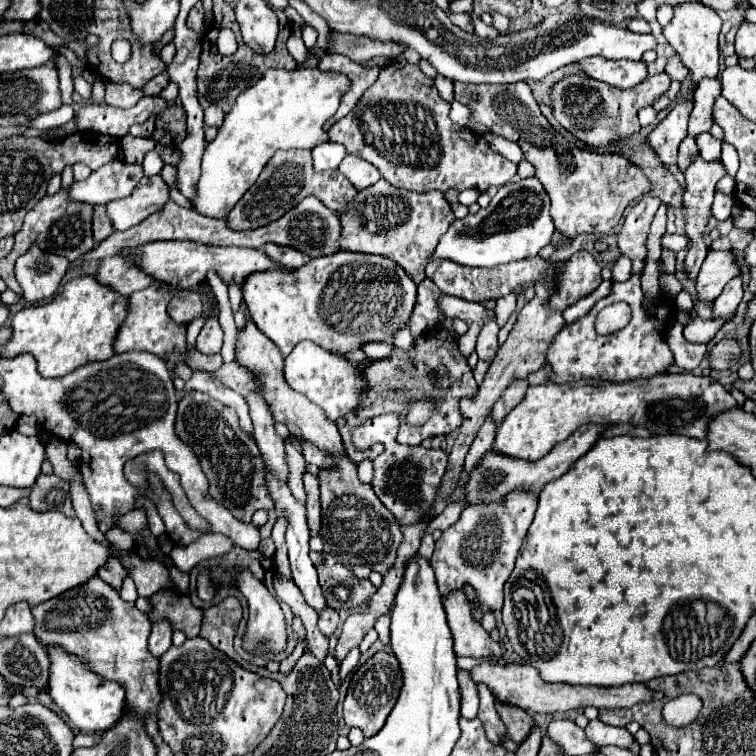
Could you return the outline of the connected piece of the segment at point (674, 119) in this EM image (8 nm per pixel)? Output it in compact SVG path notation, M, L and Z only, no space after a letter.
M692 100L678 102L668 116L646 136L646 144L660 156L664 164L674 164L678 156L678 146L686 138L688 116L694 108Z

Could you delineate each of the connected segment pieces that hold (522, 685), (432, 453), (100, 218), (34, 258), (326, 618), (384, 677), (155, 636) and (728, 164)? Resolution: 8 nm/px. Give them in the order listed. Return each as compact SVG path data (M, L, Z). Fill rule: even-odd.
M482 662L470 670L470 678L474 684L486 684L490 692L494 694L496 700L502 704L510 704L516 708L522 708L526 712L568 712L572 708L630 708L636 702L642 700L652 700L652 698L662 698L660 692L648 690L644 684L622 684L622 686L612 686L612 688L598 688L598 686L570 686L570 684L546 684L540 676L538 670L528 666L528 664L490 664Z
M390 442L378 458L374 458L374 480L372 488L380 502L396 516L400 524L414 524L414 520L422 520L422 516L430 514L430 504L434 502L434 492L442 480L442 472L446 472L446 452L432 450L424 446L402 446L398 442Z
M94 206L94 212L92 212L92 236L94 236L94 242L100 244L112 232L114 232L114 228L112 228L110 220L106 220L106 206Z
M38 246L30 248L30 252L16 260L16 280L24 290L24 300L40 302L50 298L60 286L66 270L66 258L42 252Z
M326 608L326 610L320 614L318 626L320 626L320 630L322 630L326 636L330 636L330 634L336 630L336 626L338 626L338 612L336 612L334 608Z
M376 652L368 662L358 666L358 670L352 674L342 710L342 718L346 726L360 728L366 738L374 736L378 730L382 730L392 706L396 704L400 688L402 688L402 674L396 656L388 652Z
M162 620L152 626L150 638L148 638L148 650L152 656L160 658L170 646L172 646L172 628L170 628L170 622Z
M724 143L721 158L727 173L734 178L739 168L739 158L735 148Z

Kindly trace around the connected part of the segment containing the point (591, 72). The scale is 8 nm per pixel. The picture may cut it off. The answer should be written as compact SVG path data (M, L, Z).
M598 56L586 58L578 62L580 70L594 80L618 86L618 88L632 88L634 84L646 78L646 64L644 62L630 62L630 60L602 60Z

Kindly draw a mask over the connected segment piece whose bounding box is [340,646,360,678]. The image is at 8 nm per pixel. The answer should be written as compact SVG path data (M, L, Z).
M354 646L354 648L348 652L348 656L342 660L342 664L340 664L340 678L346 678L346 674L358 664L358 658L360 658L360 648Z

